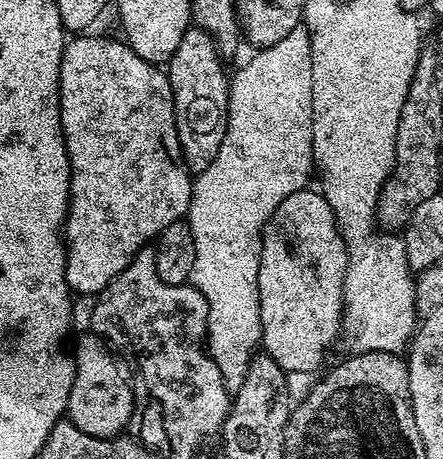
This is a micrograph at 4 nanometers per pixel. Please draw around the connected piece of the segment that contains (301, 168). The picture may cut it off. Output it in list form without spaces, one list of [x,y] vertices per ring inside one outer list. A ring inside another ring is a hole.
[[[300,23],[285,35],[285,39],[272,45],[260,48],[256,57],[251,57],[236,73],[232,72],[229,77],[229,107],[227,108],[227,126],[225,127],[225,139],[221,139],[221,148],[217,151],[217,156],[213,158],[213,163],[205,167],[194,178],[191,187],[191,206],[187,209],[186,223],[193,231],[195,240],[195,254],[193,255],[193,271],[191,272],[190,284],[194,285],[201,295],[209,303],[209,319],[207,320],[207,331],[209,334],[209,352],[213,363],[221,371],[225,379],[225,387],[228,391],[234,391],[241,387],[245,379],[245,371],[249,371],[251,358],[255,356],[263,340],[263,328],[261,327],[261,303],[259,302],[259,284],[257,275],[259,274],[259,264],[261,263],[261,247],[263,246],[263,231],[267,227],[267,221],[275,214],[277,207],[289,195],[293,195],[299,189],[308,188],[310,179],[313,177],[315,160],[313,159],[313,55],[311,54],[311,36],[307,26]]]

